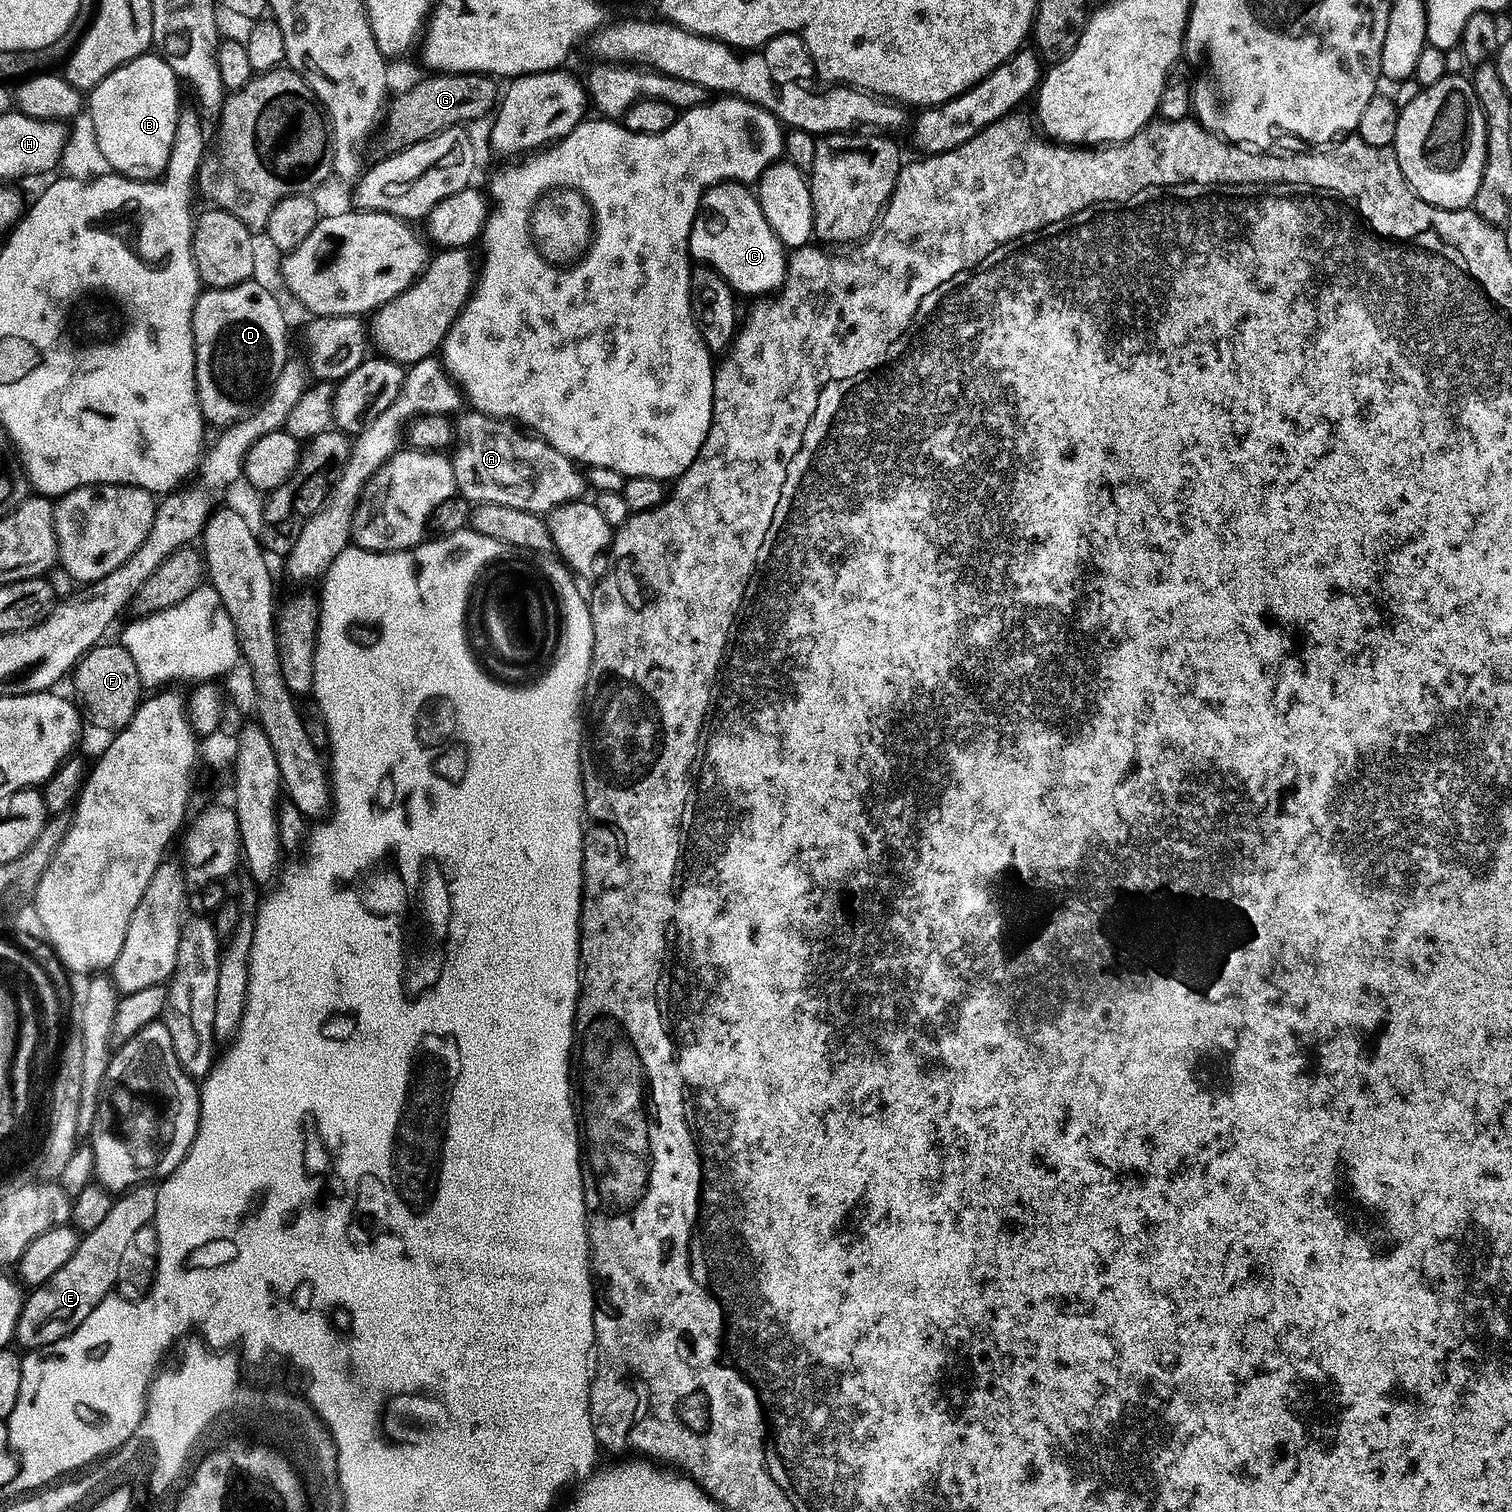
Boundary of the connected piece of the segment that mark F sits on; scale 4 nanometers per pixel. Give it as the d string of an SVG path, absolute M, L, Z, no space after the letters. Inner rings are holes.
M122 644L99 645L93 648L78 664L74 672L74 692L80 696L78 704L85 717L91 722L121 722L127 724L140 707L144 687L134 658Z

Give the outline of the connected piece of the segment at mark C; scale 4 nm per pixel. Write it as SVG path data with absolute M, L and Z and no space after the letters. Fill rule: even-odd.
M731 182L708 189L700 200L696 221L692 223L688 251L697 265L717 272L741 297L768 298L783 289L790 256L770 222L766 222L759 199L748 192L751 191L745 185Z

